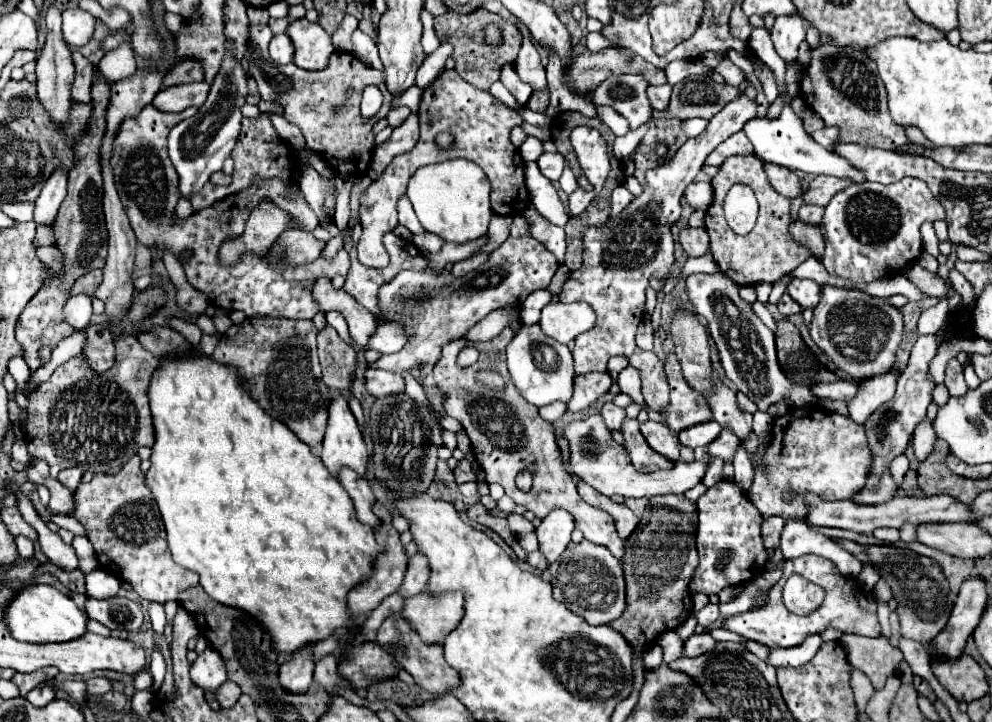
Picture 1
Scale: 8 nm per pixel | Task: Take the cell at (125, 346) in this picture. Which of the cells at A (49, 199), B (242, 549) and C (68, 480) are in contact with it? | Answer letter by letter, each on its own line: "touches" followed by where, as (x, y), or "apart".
A: apart
B: touches (149, 404)
C: touches (70, 467)

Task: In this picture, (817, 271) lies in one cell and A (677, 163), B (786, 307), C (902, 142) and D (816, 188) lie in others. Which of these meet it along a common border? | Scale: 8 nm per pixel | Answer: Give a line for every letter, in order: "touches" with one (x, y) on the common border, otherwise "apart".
A: apart
B: apart
C: apart
D: apart

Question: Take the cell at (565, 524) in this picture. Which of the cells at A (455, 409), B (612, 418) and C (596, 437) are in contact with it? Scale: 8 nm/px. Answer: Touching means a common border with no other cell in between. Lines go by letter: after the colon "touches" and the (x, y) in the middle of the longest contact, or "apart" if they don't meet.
A: touches (566, 510)
B: apart
C: apart

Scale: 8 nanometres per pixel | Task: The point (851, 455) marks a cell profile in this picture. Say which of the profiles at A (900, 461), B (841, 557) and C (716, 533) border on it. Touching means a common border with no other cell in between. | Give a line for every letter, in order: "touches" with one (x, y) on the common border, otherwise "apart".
A: apart
B: touches (795, 520)
C: touches (754, 506)

